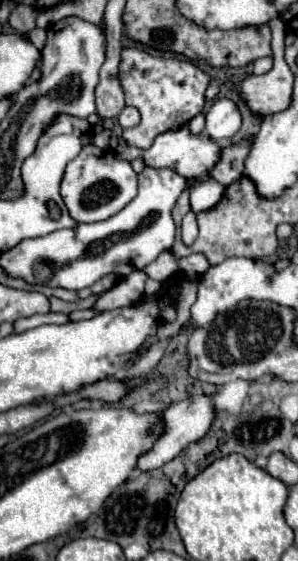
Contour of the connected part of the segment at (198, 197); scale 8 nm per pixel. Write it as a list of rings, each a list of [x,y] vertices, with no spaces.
[[[206,175],[202,179],[188,179],[188,193],[190,193],[190,205],[194,213],[202,213],[218,205],[226,191],[226,185],[216,181],[214,177]]]

